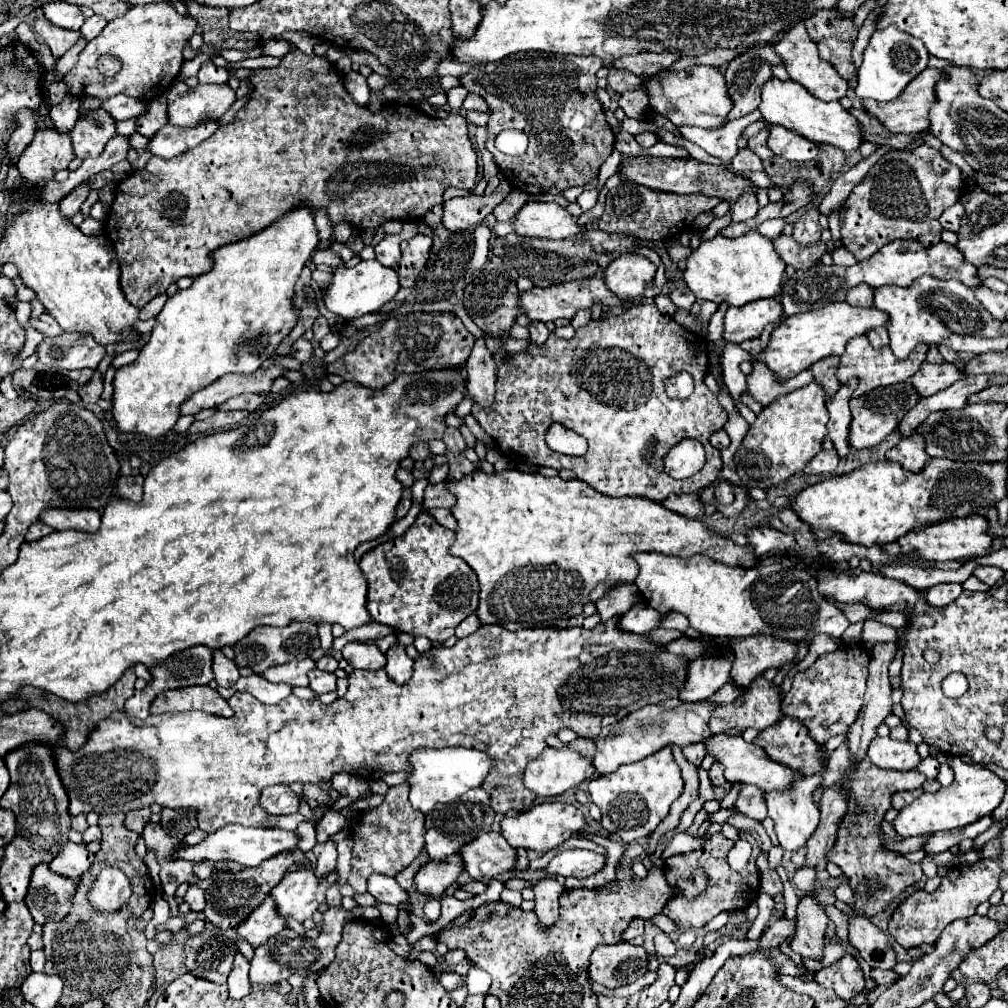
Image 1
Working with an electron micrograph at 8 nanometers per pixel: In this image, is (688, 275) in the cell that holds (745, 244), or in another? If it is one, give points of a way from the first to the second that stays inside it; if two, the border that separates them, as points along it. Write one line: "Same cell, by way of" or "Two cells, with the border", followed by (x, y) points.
Same cell, by way of (705, 261), (690, 275)

